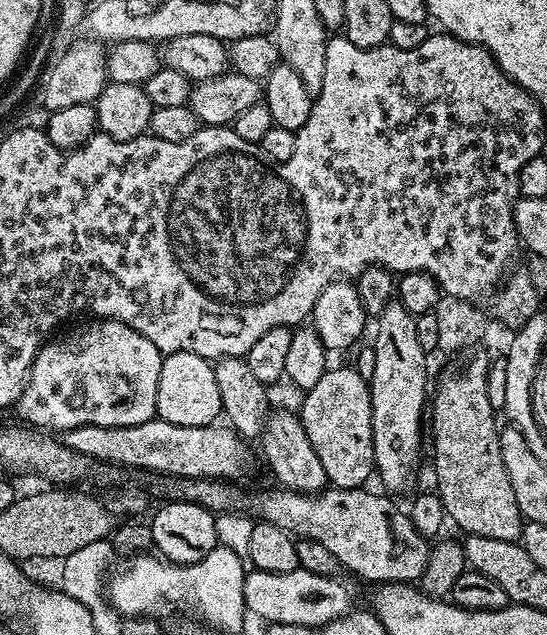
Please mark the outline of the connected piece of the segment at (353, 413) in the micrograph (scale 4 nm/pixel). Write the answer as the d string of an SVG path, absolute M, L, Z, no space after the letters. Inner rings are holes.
M331 366L303 399L300 418L304 433L308 433L308 441L324 465L327 480L334 487L361 488L375 470L369 382L353 366Z

